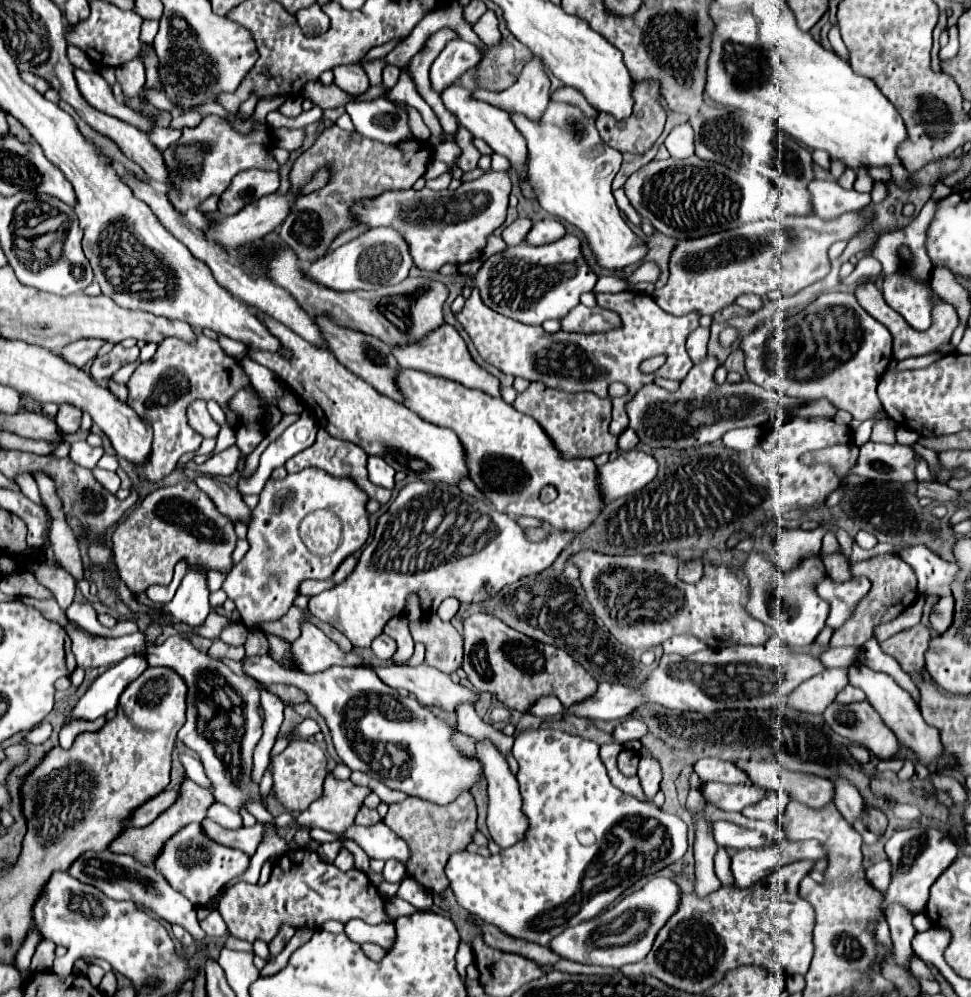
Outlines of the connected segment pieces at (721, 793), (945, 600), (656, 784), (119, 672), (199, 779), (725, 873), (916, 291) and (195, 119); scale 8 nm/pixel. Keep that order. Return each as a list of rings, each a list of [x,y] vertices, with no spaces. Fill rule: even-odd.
[[[708,782],[702,786],[706,798],[722,810],[740,812],[744,806],[756,804],[766,798],[766,790],[758,786],[744,786],[744,784],[716,784]]]
[[[940,596],[938,602],[930,610],[930,628],[936,630],[938,634],[942,634],[942,630],[946,630],[946,626],[950,626],[950,620],[954,614],[952,600],[954,600],[952,596]]]
[[[642,758],[638,766],[638,778],[642,784],[642,792],[646,800],[652,800],[654,794],[660,790],[660,780],[662,780],[662,770],[656,758]]]
[[[130,654],[118,664],[110,666],[110,670],[106,670],[102,676],[98,676],[98,680],[92,682],[88,692],[78,700],[78,704],[70,712],[70,716],[96,720],[98,716],[104,716],[108,710],[114,710],[124,688],[132,680],[136,680],[146,668],[148,660],[144,654]]]
[[[179,754],[179,759],[181,763],[183,763],[187,776],[190,779],[208,789],[212,786],[212,784],[210,784],[210,780],[208,780],[208,777],[204,773],[202,764],[198,759],[187,754]]]
[[[719,847],[714,858],[714,870],[722,884],[730,884],[730,858],[725,848]]]
[[[898,272],[884,278],[884,300],[894,308],[912,328],[928,330],[930,328],[930,310],[934,306],[930,294],[930,284],[914,282],[908,272]]]
[[[188,110],[188,112],[172,118],[172,124],[170,126],[174,126],[174,129],[194,128],[198,126],[201,120],[202,116],[196,110]]]

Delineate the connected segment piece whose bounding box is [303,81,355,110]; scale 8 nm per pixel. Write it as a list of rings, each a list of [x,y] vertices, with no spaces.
[[[310,81],[306,84],[304,97],[310,99],[314,105],[318,105],[324,110],[326,108],[336,108],[342,104],[348,104],[355,99],[355,96],[346,96],[338,90],[338,86],[330,84],[323,85],[320,81]]]

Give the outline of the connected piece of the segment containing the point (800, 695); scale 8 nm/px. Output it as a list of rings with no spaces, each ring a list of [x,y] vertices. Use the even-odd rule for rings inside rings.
[[[828,668],[822,674],[802,682],[790,696],[786,696],[786,706],[806,712],[822,714],[836,694],[846,686],[846,668]]]

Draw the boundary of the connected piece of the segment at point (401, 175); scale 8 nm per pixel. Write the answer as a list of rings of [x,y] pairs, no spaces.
[[[338,126],[326,128],[316,144],[300,154],[300,158],[294,162],[290,172],[290,184],[302,184],[310,180],[314,170],[322,166],[332,168],[332,180],[326,184],[326,188],[298,198],[294,204],[294,210],[288,214],[286,222],[280,226],[280,238],[298,254],[300,260],[316,262],[326,256],[330,244],[334,238],[356,226],[354,216],[350,214],[352,206],[376,198],[388,190],[408,190],[414,186],[414,182],[424,176],[426,164],[430,162],[432,152],[422,142],[402,142],[398,146],[386,146],[368,138],[362,138],[360,134],[350,134]]]

